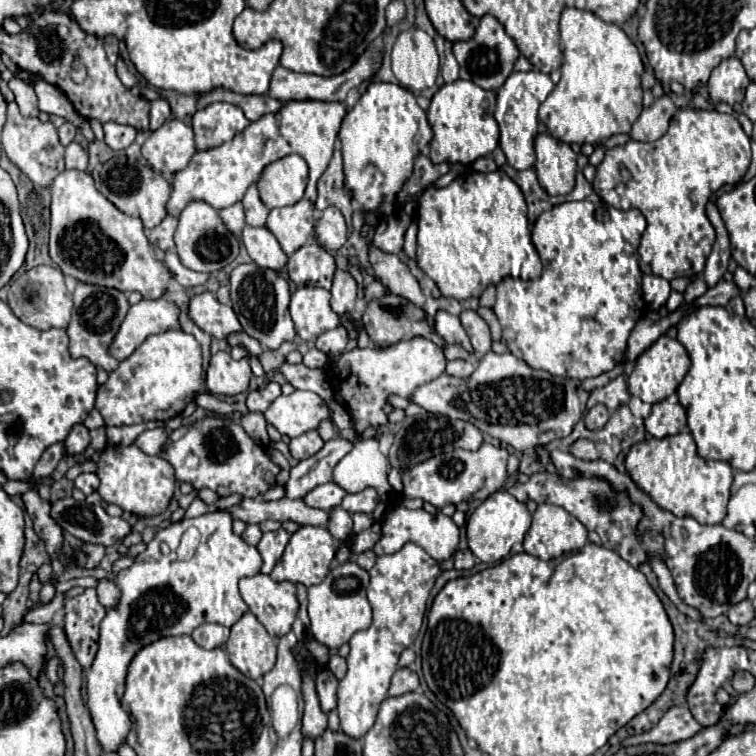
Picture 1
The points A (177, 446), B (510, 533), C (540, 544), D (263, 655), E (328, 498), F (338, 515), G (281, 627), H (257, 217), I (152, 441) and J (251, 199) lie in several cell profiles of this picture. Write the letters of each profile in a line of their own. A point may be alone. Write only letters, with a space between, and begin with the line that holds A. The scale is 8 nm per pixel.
A
B
C
D
E
F
G
H J
I

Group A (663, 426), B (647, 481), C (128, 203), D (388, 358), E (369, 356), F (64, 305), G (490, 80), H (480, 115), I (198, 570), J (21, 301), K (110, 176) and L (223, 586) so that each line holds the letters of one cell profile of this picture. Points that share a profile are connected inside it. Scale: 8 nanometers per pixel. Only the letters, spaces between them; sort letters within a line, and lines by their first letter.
A
B
C K
D E
F J
G
H
I L

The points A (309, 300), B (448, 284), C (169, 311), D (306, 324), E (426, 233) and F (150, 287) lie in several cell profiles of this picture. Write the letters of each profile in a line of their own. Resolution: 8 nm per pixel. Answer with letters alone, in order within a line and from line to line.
A D
B E
C
F

